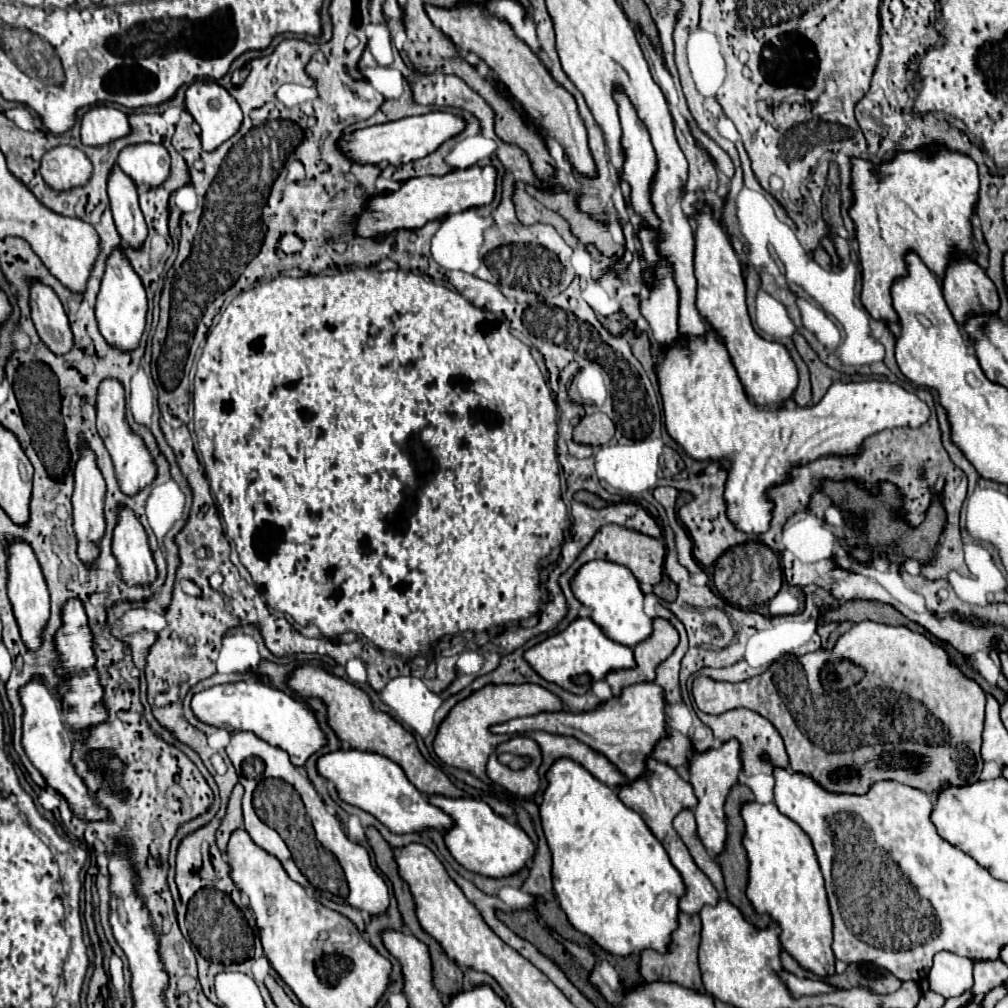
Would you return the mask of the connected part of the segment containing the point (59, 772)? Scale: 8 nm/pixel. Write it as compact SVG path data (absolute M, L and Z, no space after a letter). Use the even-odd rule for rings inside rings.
M32 680L30 684L22 686L20 698L22 698L22 704L24 704L22 746L24 746L30 762L42 772L46 784L66 798L70 810L80 820L84 820L84 822L100 822L100 820L110 818L110 812L104 806L100 806L98 800L88 792L86 782L76 774L76 770L72 766L70 756L72 756L74 738L72 738L70 730L62 724L62 714L58 712L56 698L50 694L50 690L40 680Z

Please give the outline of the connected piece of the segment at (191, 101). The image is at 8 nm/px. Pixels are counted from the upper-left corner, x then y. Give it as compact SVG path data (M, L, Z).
M196 80L194 84L188 86L188 90L186 90L186 110L194 116L196 124L202 130L200 140L202 140L202 148L206 152L214 152L228 138L232 138L242 126L242 110L238 106L238 102L230 96L230 92L226 88L222 88L220 84L212 82L212 80Z

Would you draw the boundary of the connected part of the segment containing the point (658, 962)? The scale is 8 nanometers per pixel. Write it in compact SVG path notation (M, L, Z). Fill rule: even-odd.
M680 912L680 926L672 934L670 950L666 954L654 952L654 950L644 950L640 956L640 974L644 976L646 982L674 982L682 984L684 988L702 992L702 980L700 980L700 968L698 968L698 944L700 944L700 916L694 914L684 914Z

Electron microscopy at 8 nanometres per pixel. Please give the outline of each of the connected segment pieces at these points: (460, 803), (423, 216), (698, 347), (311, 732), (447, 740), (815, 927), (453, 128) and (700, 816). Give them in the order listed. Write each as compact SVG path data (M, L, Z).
M430 796L428 800L434 806L442 808L442 812L452 816L454 826L444 834L444 840L450 854L466 870L472 870L488 878L504 878L518 874L526 866L526 862L534 858L536 844L528 838L528 834L520 826L510 824L502 816L494 814L486 802L474 798L446 798L446 796Z
M470 166L464 170L452 170L446 176L422 176L402 184L400 190L386 196L376 196L370 206L358 216L360 236L382 238L388 232L400 228L422 228L430 220L440 220L448 214L458 214L470 208L490 204L496 196L496 168L494 166Z
M616 92L616 102L618 102L618 114L622 122L622 146L626 152L626 162L624 162L624 174L622 180L626 180L632 186L632 206L634 210L644 218L644 228L640 230L640 240L644 246L644 258L652 264L652 270L656 274L654 290L648 290L646 284L642 284L642 290L638 294L640 300L640 312L642 316L650 322L650 338L652 346L658 358L656 366L656 376L660 382L660 392L664 400L664 414L666 414L666 430L668 434L682 446L682 450L692 456L694 460L700 462L716 462L720 468L728 472L726 484L724 484L724 500L726 500L726 516L728 520L746 534L764 534L770 528L772 520L772 510L774 502L766 498L768 490L774 486L780 486L784 482L792 480L792 468L810 464L822 456L858 456L862 452L862 444L868 436L882 432L886 428L896 428L896 426L910 426L918 428L922 426L928 416L930 408L912 392L904 390L898 384L892 382L878 382L878 380L864 380L864 382L834 382L826 396L814 404L814 406L804 406L800 408L798 404L790 402L786 408L758 408L754 406L740 380L738 374L734 372L734 366L730 364L730 356L726 352L726 346L718 338L714 330L708 330L706 336L690 336L686 342L680 342L678 336L678 290L672 280L672 270L670 264L664 262L656 250L656 230L660 226L660 220L656 218L652 204L650 204L650 182L656 172L656 152L650 142L648 130L642 124L642 120L636 116L632 104L622 92Z
M238 682L232 686L232 694L226 694L224 686L214 686L210 690L204 690L192 698L192 710L194 714L216 728L224 728L230 732L254 732L258 738L268 742L270 746L278 746L290 754L290 760L294 766L304 768L306 760L322 750L328 740L324 730L318 724L318 718L310 704L302 698L294 698L278 688L272 688L266 682Z
M536 684L486 686L478 692L474 692L470 698L458 702L450 710L450 714L438 728L438 734L434 740L434 752L444 764L466 770L472 776L480 778L482 782L490 782L486 776L488 758L490 758L490 754L494 754L498 744L512 738L512 736L498 736L498 734L490 732L490 728L494 724L504 724L518 716L534 716L540 712L562 712L562 710L564 710L564 702L550 690L536 686Z
M744 804L742 818L746 824L744 846L750 860L750 882L746 894L754 910L768 914L778 922L784 950L802 968L816 976L832 976L836 972L836 956L830 948L832 916L824 878L808 834L794 820L784 816L776 804Z
M428 112L424 116L412 116L412 118L400 118L394 122L370 126L364 130L356 130L352 134L352 140L346 142L340 140L340 148L346 156L350 156L356 162L362 164L406 164L410 160L420 160L434 150L438 150L448 138L460 134L466 128L466 120L460 116L454 116L452 112Z
M728 740L720 748L710 748L706 752L698 752L690 758L690 784L694 786L694 792L698 796L698 806L694 808L696 824L698 824L698 836L702 838L702 844L712 850L714 854L724 852L726 848L726 814L724 814L724 802L730 794L732 786L738 784L740 772L742 772L742 748L738 740Z

